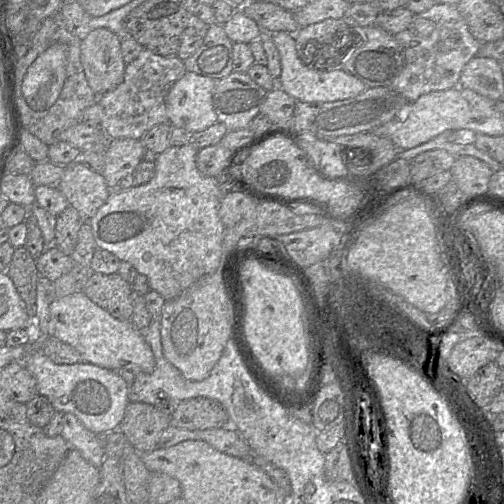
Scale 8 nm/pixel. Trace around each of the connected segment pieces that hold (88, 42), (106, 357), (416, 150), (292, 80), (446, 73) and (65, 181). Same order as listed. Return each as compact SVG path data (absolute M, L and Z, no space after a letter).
M106 28L92 29L81 41L81 64L95 94L115 89L122 83L126 67L121 36Z
M83 291L55 299L50 304L48 336L65 342L81 355L82 362L89 362L113 371L129 369L151 373L155 368L153 352L140 333L129 321L121 321L104 310Z
M470 129L446 130L428 142L408 150L400 150L397 158L411 161L425 151L442 149L454 157L475 157L488 164L493 169L493 172L503 167L498 161L474 145L475 136L476 132Z
M278 31L271 33L280 55L281 74L279 87L288 95L301 102L332 102L355 97L367 89L357 77L344 70L324 71L308 66L299 58L294 33Z
M436 3L429 10L415 14L412 23L394 35L404 48L405 66L389 88L408 102L432 91L459 86L464 66L479 54L481 42L472 36L456 5Z
M80 160L66 166L56 186L83 221L89 221L112 192L104 177Z

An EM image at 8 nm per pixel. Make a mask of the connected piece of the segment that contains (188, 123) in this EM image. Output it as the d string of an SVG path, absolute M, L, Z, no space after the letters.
M186 71L166 97L168 122L192 133L215 124L218 121L213 105L215 86L215 79Z

